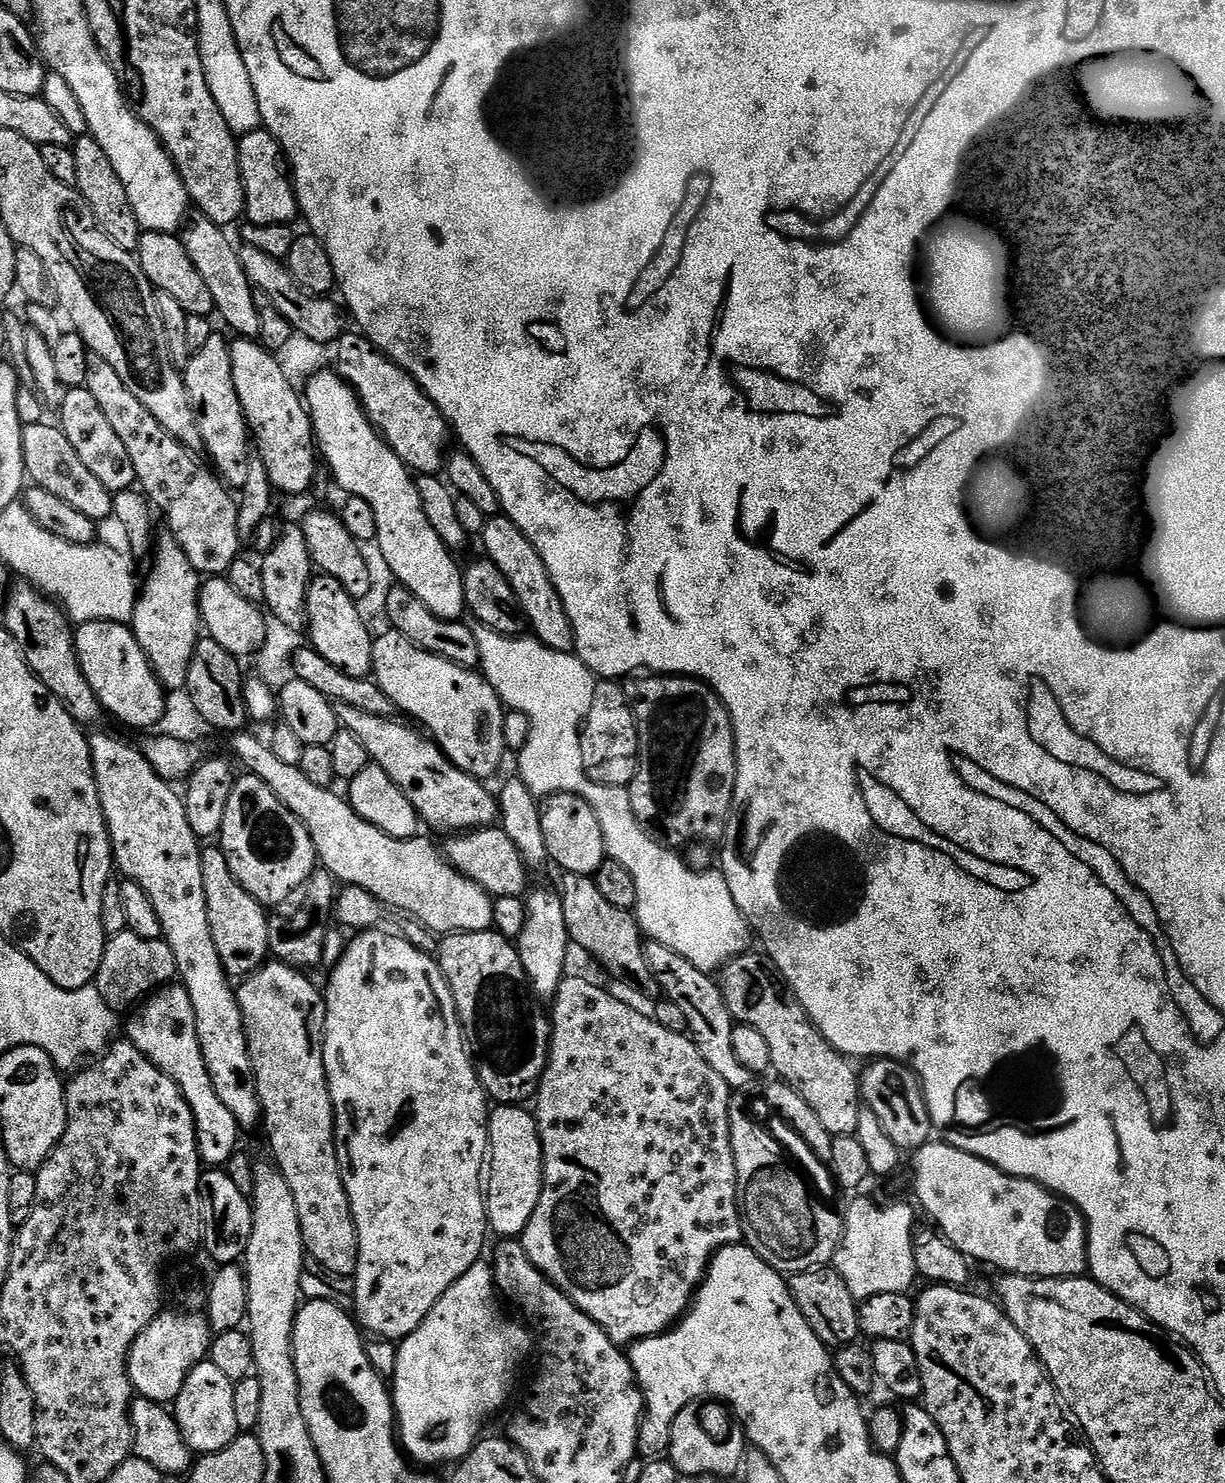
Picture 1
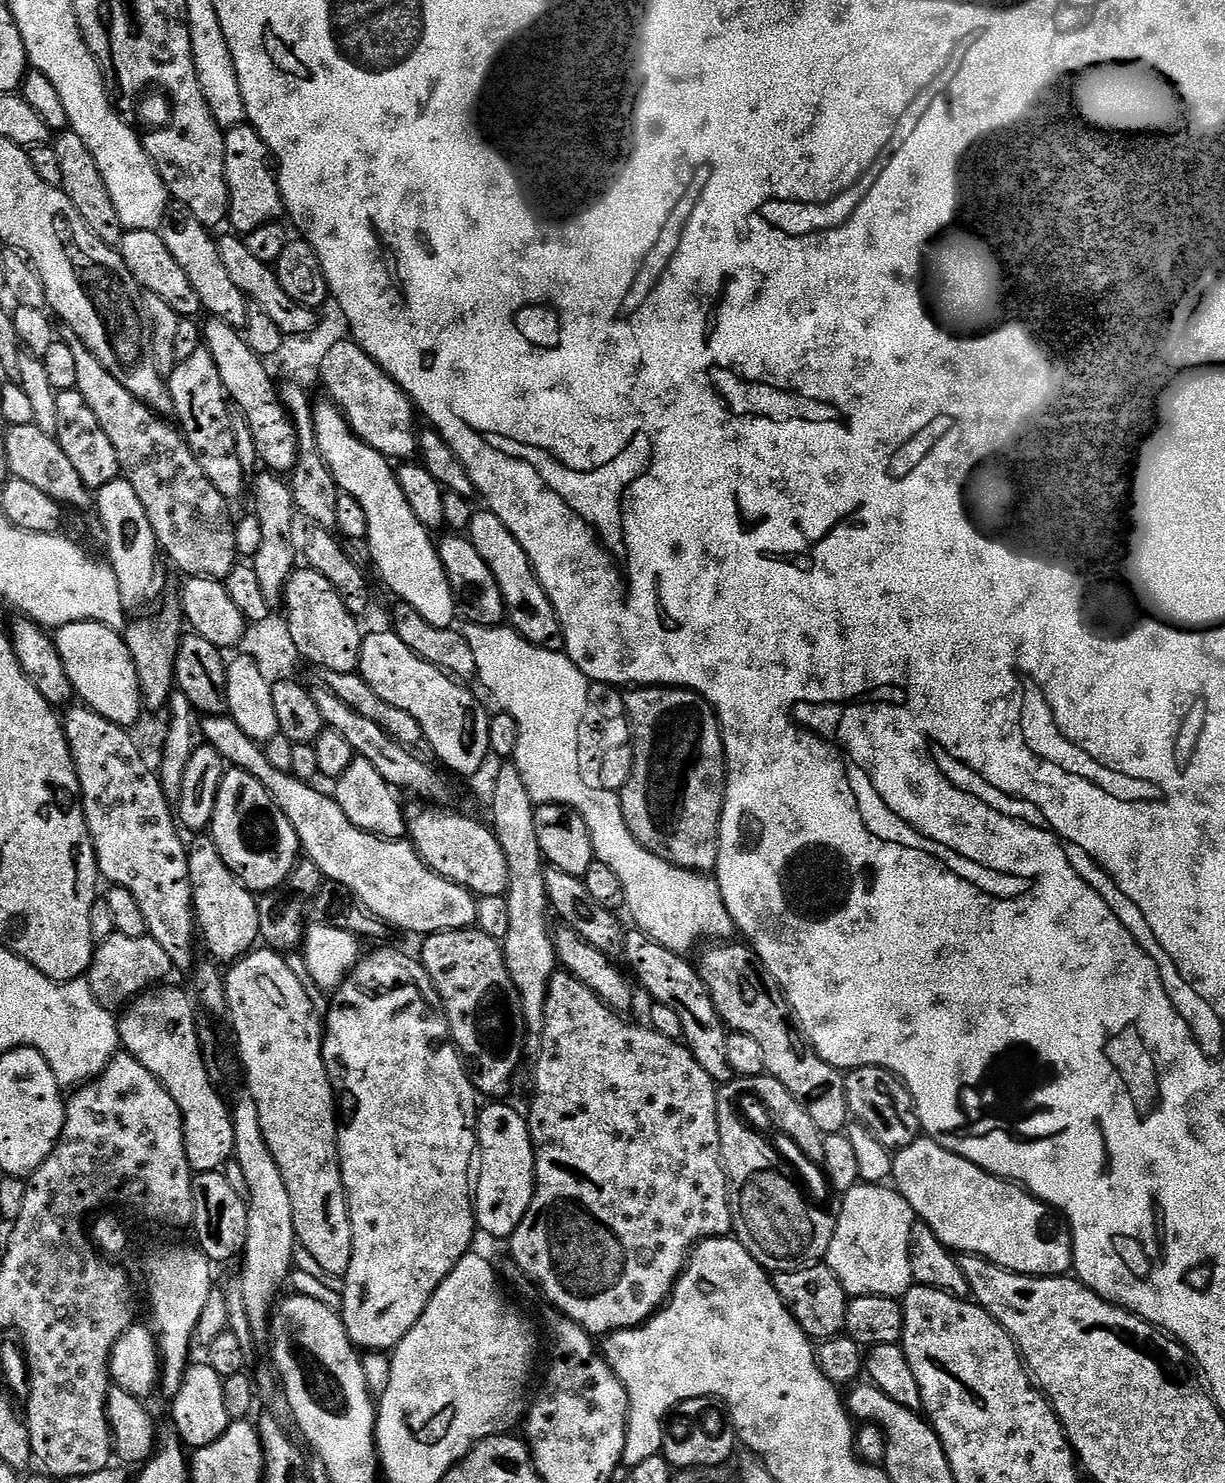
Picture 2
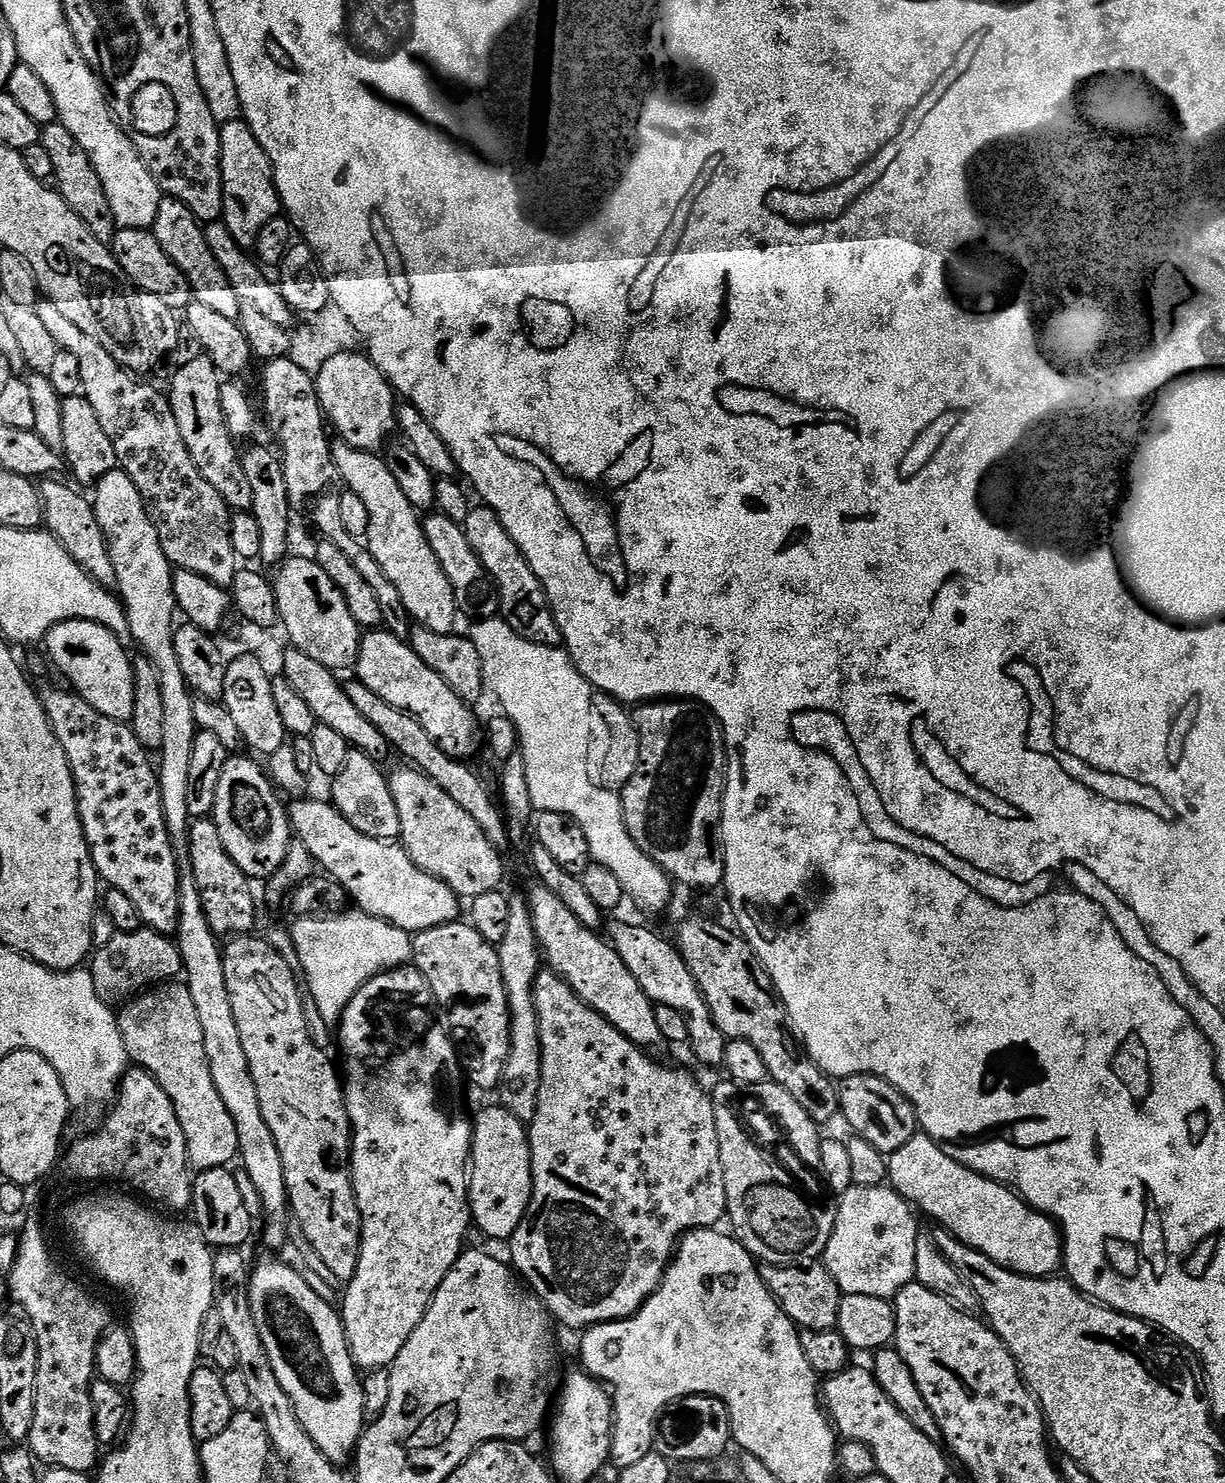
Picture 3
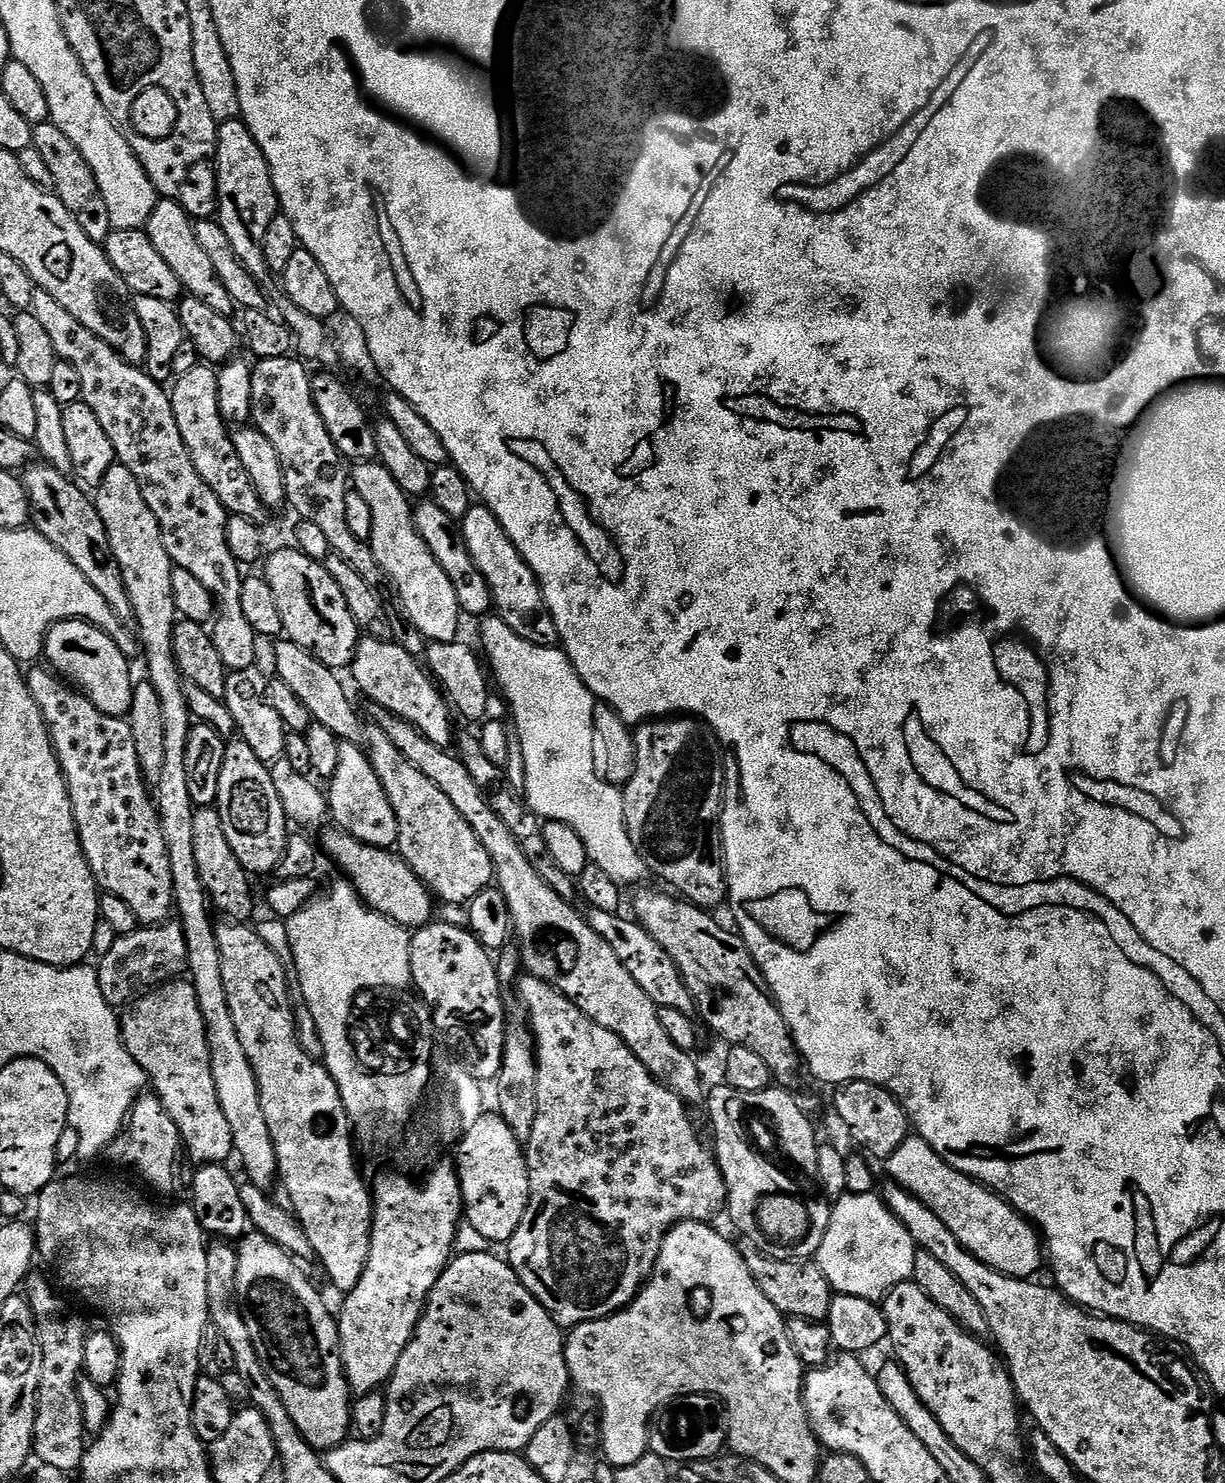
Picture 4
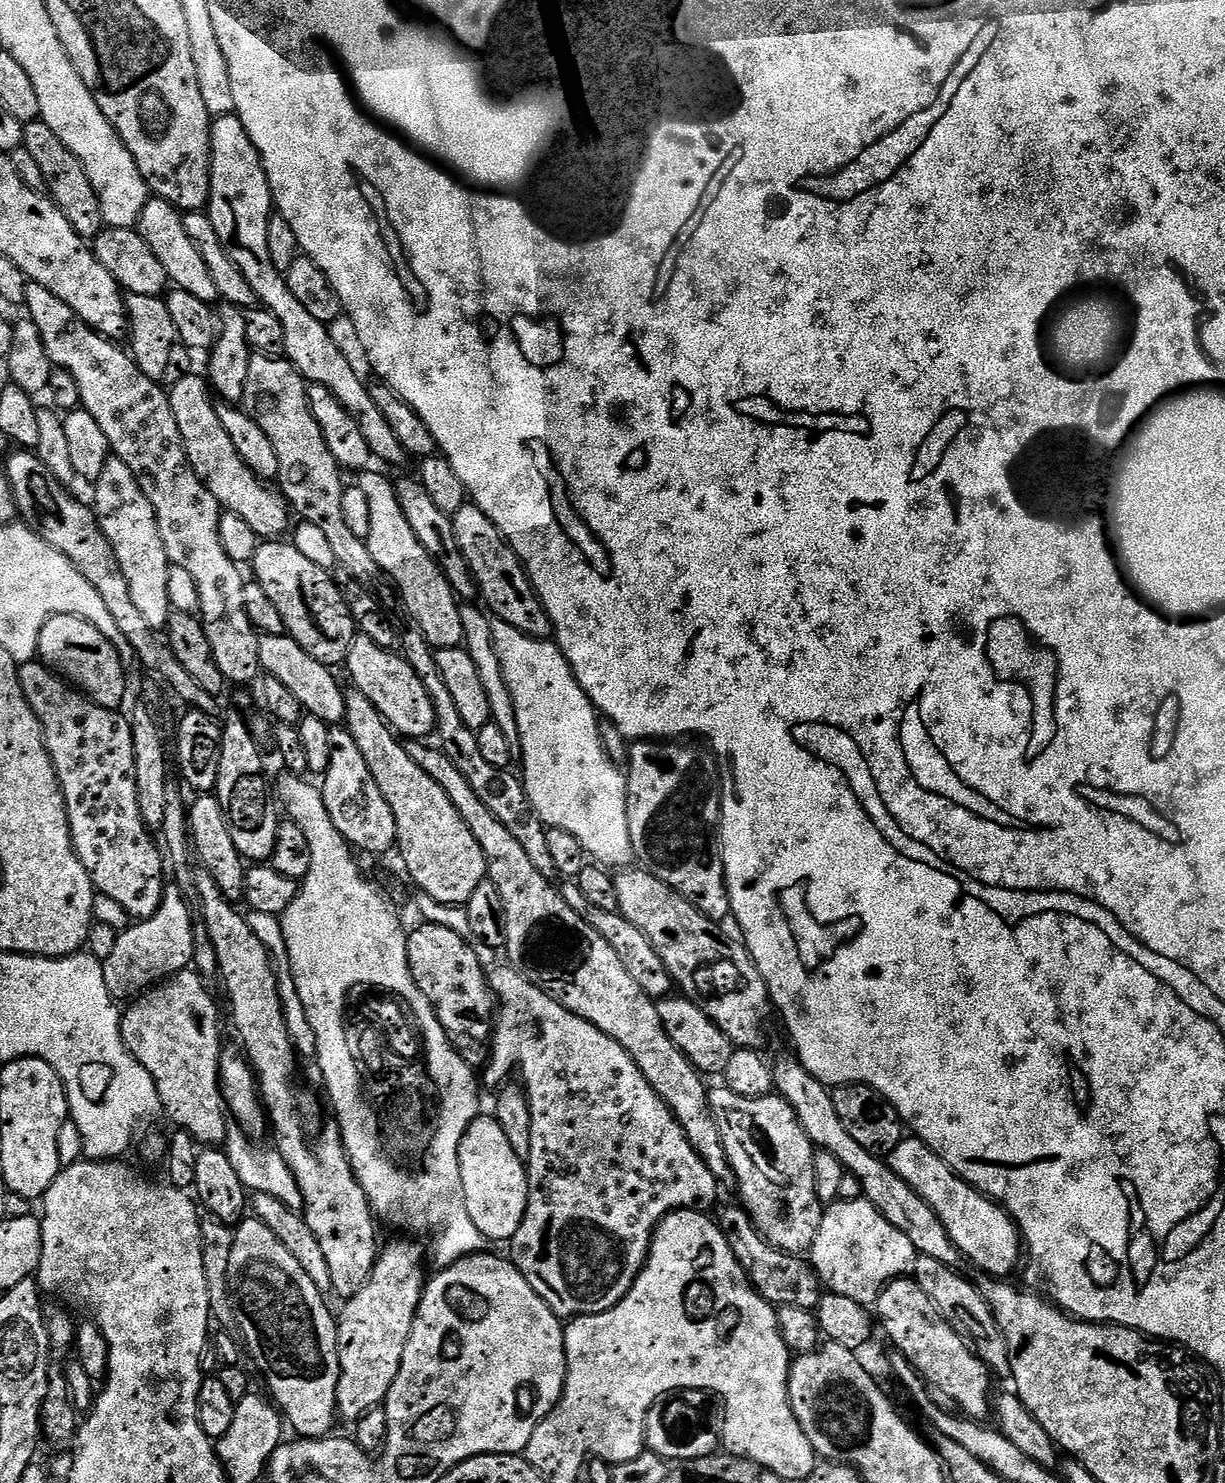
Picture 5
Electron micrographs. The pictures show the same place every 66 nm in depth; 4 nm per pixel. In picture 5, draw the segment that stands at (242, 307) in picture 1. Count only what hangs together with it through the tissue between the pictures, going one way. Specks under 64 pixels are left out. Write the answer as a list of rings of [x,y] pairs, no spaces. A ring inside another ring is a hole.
[[[149,198],[140,215],[138,231],[146,246],[154,250],[158,262],[162,262],[169,281],[175,287],[186,290],[186,294],[194,294],[194,298],[202,298],[202,302],[210,305],[220,300],[218,286],[206,267],[206,261],[202,259],[202,254],[198,254],[198,246],[190,242],[190,234],[186,234],[184,217],[179,208],[165,200]]]

